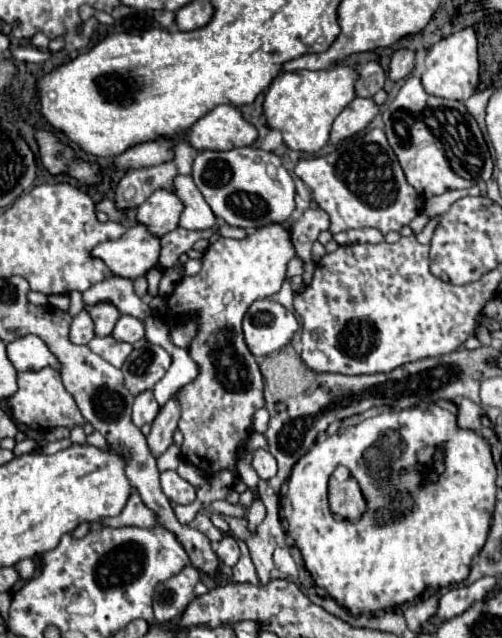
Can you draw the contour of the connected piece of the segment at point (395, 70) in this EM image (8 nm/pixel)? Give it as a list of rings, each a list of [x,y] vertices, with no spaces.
[[[398,50],[398,52],[394,52],[394,56],[390,60],[388,78],[392,82],[398,82],[410,74],[412,66],[414,66],[414,52],[412,50]]]

